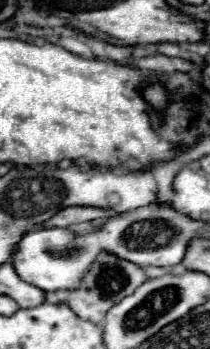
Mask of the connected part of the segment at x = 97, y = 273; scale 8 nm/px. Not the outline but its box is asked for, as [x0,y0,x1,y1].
[62,251,146,325]

